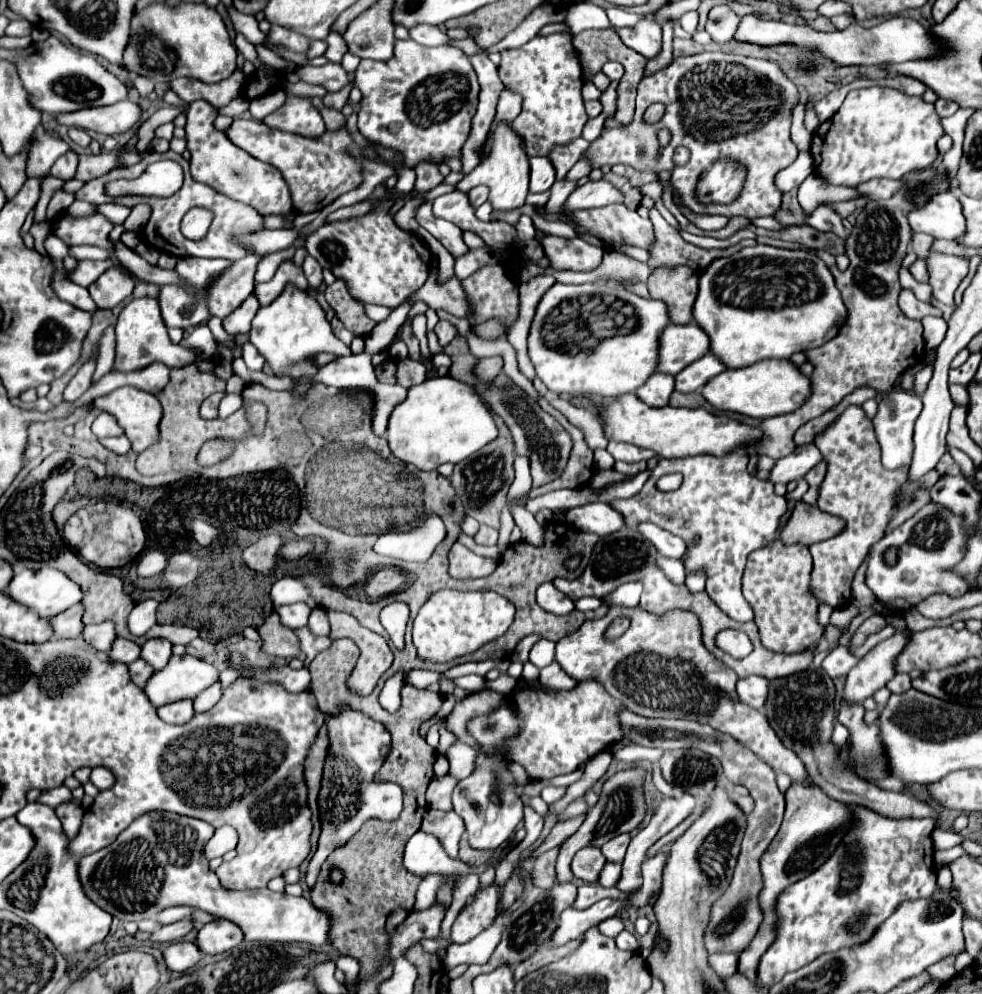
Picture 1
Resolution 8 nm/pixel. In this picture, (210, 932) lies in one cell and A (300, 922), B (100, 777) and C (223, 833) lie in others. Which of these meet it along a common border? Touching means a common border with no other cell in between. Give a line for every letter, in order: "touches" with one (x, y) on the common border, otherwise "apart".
A: touches (234, 924)
B: apart
C: apart

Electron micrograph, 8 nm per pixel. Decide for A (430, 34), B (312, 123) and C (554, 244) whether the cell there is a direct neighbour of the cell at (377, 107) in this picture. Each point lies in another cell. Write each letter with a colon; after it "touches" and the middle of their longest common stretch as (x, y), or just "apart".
A: touches (427, 46)
B: apart
C: apart

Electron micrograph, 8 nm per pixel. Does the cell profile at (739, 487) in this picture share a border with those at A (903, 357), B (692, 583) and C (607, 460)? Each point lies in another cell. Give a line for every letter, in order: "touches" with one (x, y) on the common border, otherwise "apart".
A: touches (744, 452)
B: touches (704, 571)
C: apart

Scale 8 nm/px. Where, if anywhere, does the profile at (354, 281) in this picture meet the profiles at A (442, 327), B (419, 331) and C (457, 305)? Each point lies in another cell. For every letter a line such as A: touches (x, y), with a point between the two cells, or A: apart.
A: apart
B: apart
C: touches (424, 282)

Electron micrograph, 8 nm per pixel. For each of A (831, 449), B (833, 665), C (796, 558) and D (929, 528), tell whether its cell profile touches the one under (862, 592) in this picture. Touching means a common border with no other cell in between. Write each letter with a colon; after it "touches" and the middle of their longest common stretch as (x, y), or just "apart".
A: touches (853, 578)
B: apart
C: apart
D: touches (864, 580)

